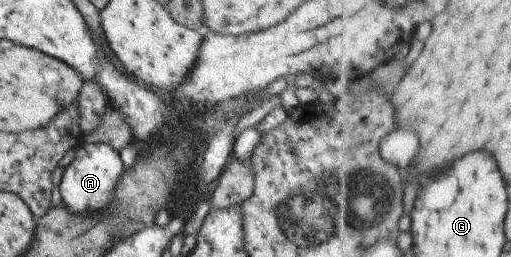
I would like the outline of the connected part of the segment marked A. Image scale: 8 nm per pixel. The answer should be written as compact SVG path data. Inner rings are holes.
M107 142L80 144L74 152L72 161L65 167L59 183L62 206L81 217L101 213L94 210L104 208L110 202L112 188L120 174L122 174L122 162L118 152L110 144ZM86 210L92 210L92 212L86 212Z

